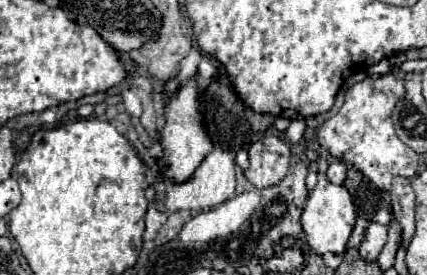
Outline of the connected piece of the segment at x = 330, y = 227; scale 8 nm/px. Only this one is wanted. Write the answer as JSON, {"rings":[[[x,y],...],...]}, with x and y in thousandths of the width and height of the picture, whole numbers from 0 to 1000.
{"rings":[[[747,571],[742,596],[747,618],[745,662],[738,687],[719,716],[719,745],[714,745],[710,782],[705,782],[705,818],[710,818],[719,876],[724,876],[724,891],[733,898],[738,920],[747,920],[747,927],[756,927],[766,913],[803,920],[813,869],[822,862],[827,825],[831,825],[827,724],[803,673],[780,673],[780,665],[766,658],[761,622],[768,611],[768,589],[759,571]]]}

